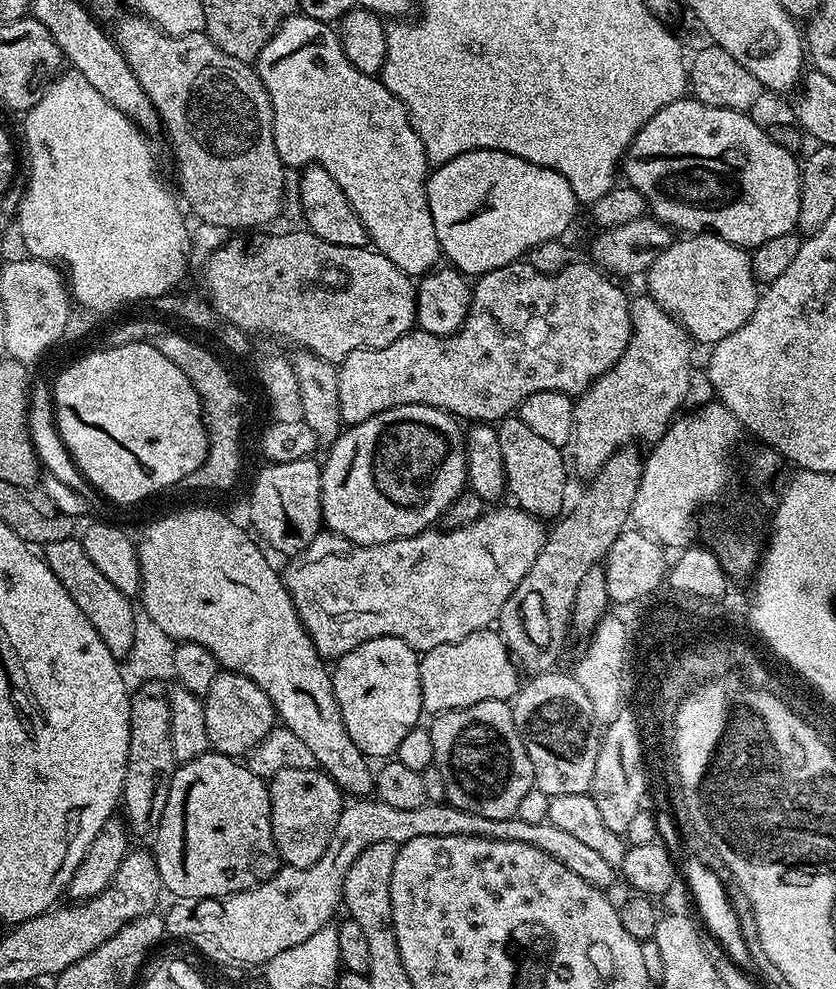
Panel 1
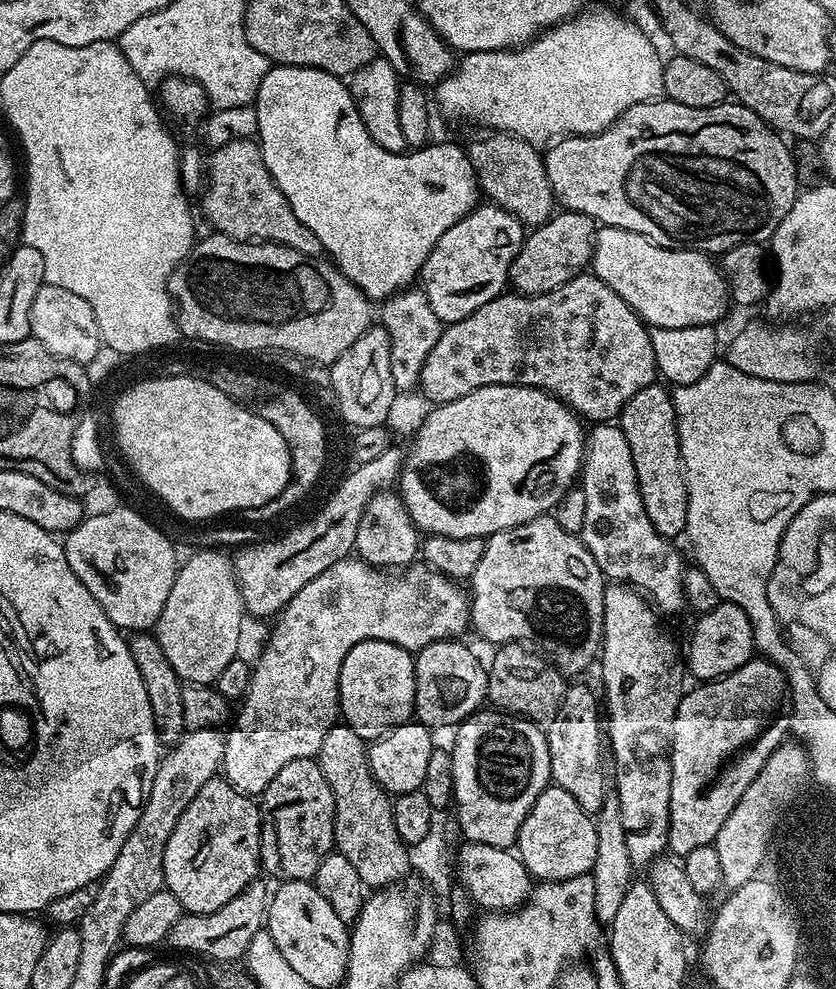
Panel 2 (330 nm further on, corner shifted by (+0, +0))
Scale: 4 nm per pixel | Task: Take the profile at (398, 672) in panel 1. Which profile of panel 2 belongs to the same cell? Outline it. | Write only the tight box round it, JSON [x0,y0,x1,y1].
[339,640,416,742]

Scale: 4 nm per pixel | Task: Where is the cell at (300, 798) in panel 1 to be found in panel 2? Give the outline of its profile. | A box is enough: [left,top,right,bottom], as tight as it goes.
[260,758,334,881]

